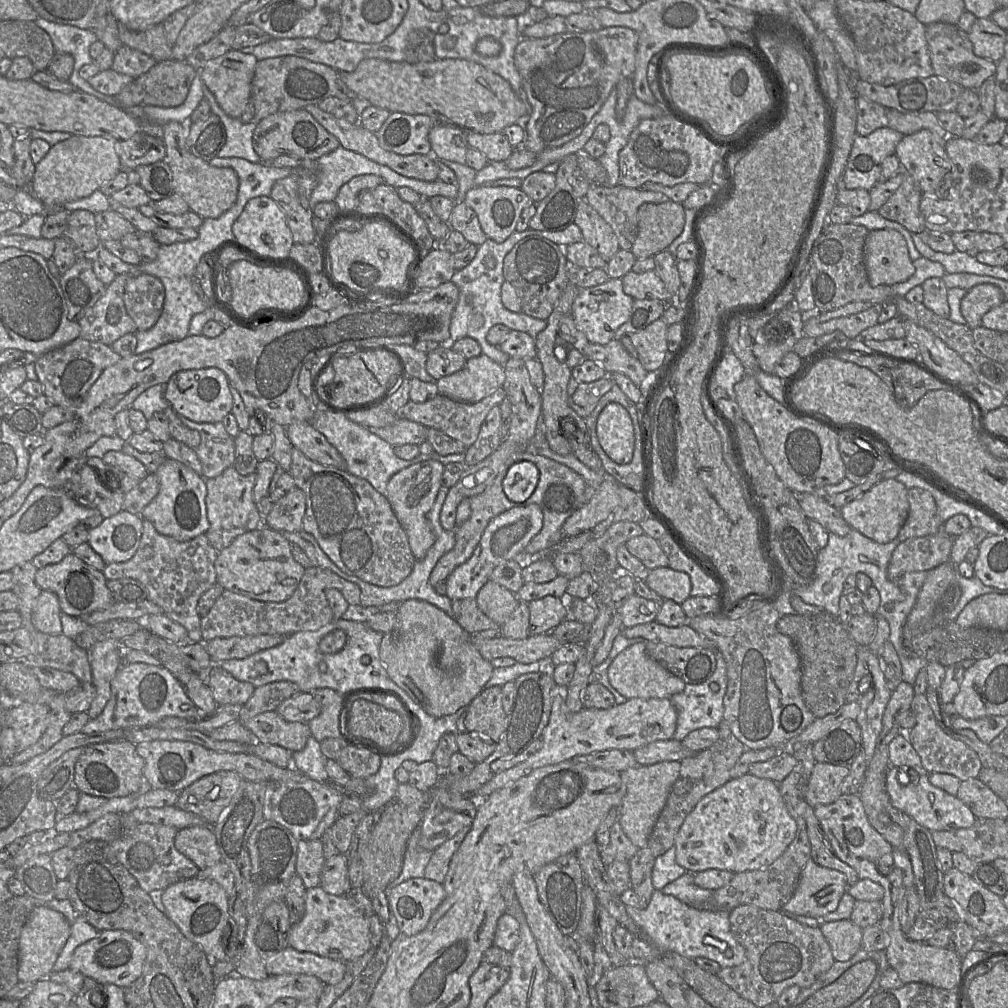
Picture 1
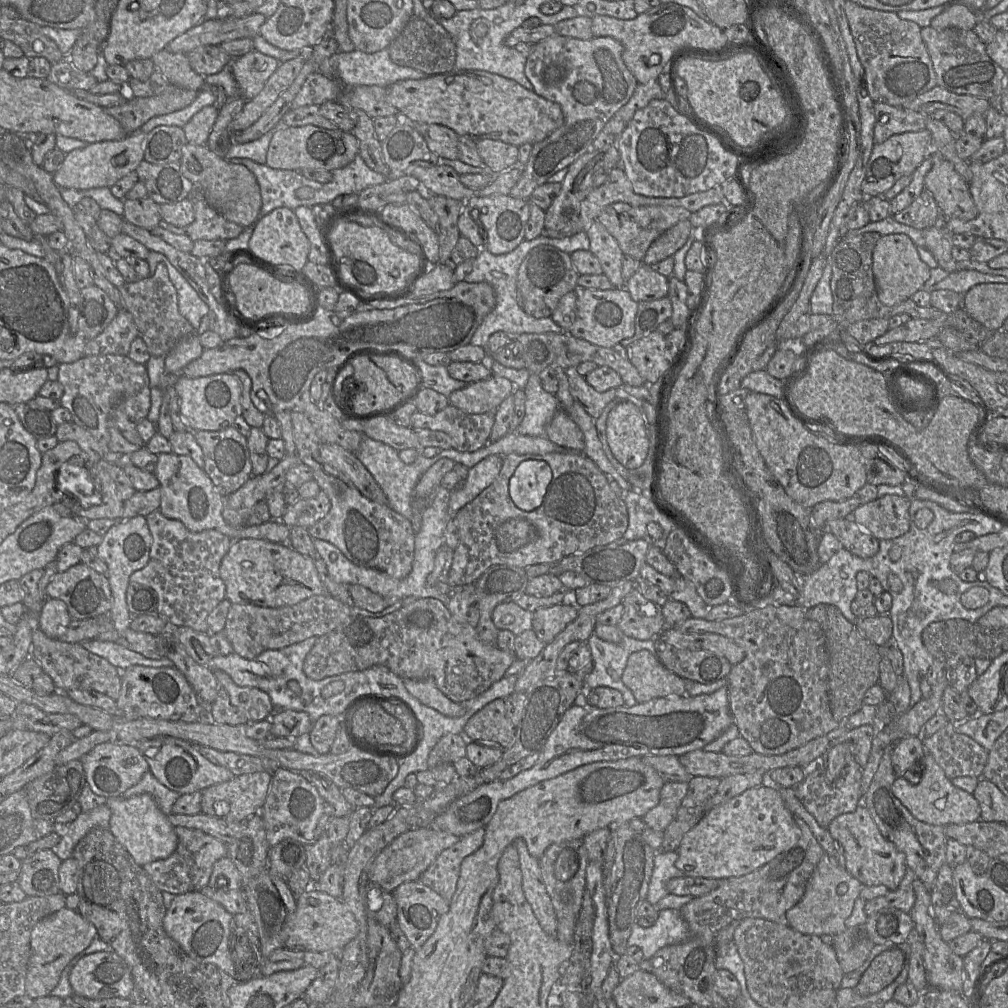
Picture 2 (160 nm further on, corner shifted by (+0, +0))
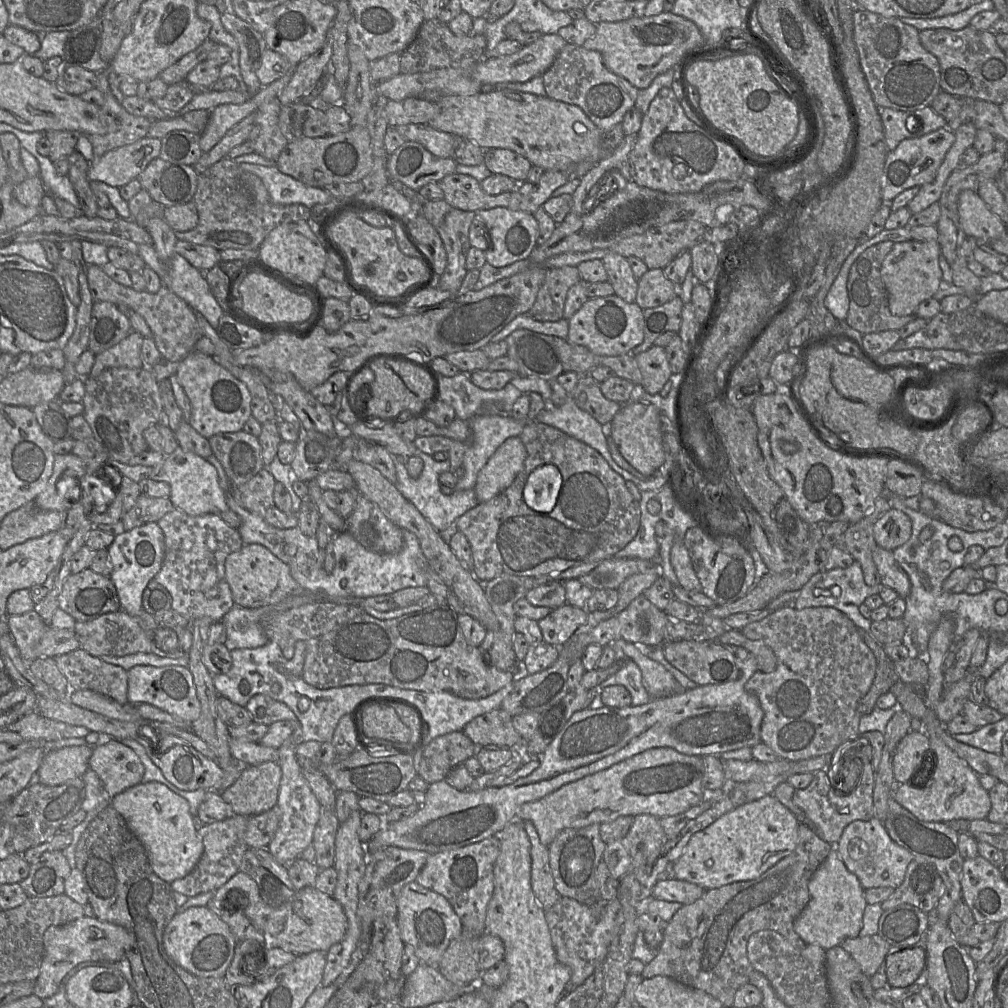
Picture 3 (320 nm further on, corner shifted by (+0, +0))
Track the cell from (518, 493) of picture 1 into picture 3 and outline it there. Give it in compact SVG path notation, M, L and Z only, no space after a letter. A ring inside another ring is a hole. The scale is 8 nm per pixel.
M552 464L543 465L533 470L523 489L525 503L534 511L551 512L558 500L562 486L562 476Z

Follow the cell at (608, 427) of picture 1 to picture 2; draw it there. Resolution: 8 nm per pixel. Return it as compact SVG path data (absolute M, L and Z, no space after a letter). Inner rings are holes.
M631 402L617 404L608 415L606 437L613 455L624 467L639 468L650 445L643 409Z

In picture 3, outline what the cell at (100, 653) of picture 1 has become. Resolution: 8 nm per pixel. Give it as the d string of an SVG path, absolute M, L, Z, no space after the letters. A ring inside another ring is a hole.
M156 522L146 523L115 536L107 551L111 565L109 578L117 590L120 610L130 616L136 616L143 609L143 591L160 571L163 563L165 552L163 532Z

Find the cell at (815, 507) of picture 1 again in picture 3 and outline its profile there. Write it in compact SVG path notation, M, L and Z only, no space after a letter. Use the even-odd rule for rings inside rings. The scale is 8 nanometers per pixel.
M877 545L873 560L880 574L881 584L895 590L899 597L907 597L911 591L911 583L907 573L895 560L893 552Z

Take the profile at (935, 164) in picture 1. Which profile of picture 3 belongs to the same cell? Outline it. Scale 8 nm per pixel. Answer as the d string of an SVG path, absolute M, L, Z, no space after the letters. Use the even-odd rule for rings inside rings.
M973 190L960 193L958 212L965 234L980 243L997 241L1007 234L1007 226Z

